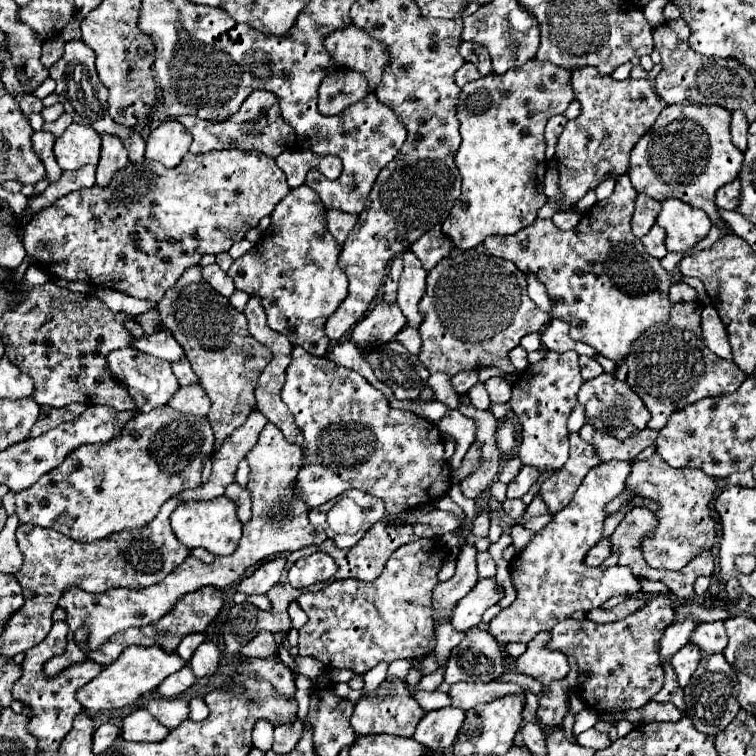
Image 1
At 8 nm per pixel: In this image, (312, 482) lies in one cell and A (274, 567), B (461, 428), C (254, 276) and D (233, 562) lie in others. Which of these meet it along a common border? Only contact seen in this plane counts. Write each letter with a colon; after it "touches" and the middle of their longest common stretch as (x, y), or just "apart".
A: apart
B: touches (439, 430)
C: touches (307, 351)
D: touches (295, 479)

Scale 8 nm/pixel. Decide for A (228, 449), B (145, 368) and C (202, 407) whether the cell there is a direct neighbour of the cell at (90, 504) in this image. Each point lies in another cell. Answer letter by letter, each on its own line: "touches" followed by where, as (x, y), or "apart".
A: touches (186, 489)
B: touches (151, 409)
C: touches (184, 412)

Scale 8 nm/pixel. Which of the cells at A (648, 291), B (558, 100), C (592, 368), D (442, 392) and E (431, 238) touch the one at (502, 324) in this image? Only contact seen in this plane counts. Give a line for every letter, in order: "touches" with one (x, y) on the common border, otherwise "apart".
A: touches (496, 256)
B: touches (467, 249)
C: apart
D: touches (441, 371)
E: touches (441, 259)

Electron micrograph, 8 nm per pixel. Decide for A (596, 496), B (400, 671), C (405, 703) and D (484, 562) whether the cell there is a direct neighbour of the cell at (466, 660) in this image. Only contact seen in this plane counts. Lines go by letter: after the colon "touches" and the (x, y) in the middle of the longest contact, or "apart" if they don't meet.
A: touches (495, 638)
B: apart
C: apart
D: apart

